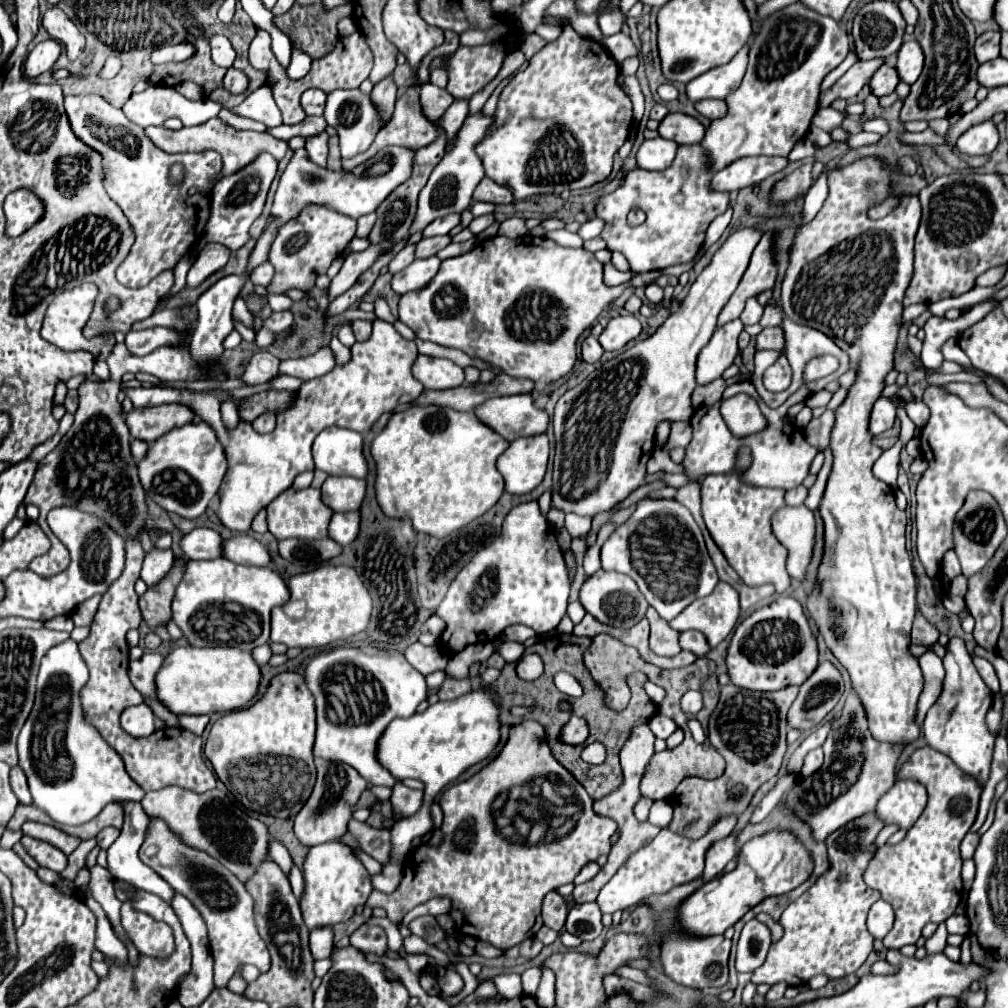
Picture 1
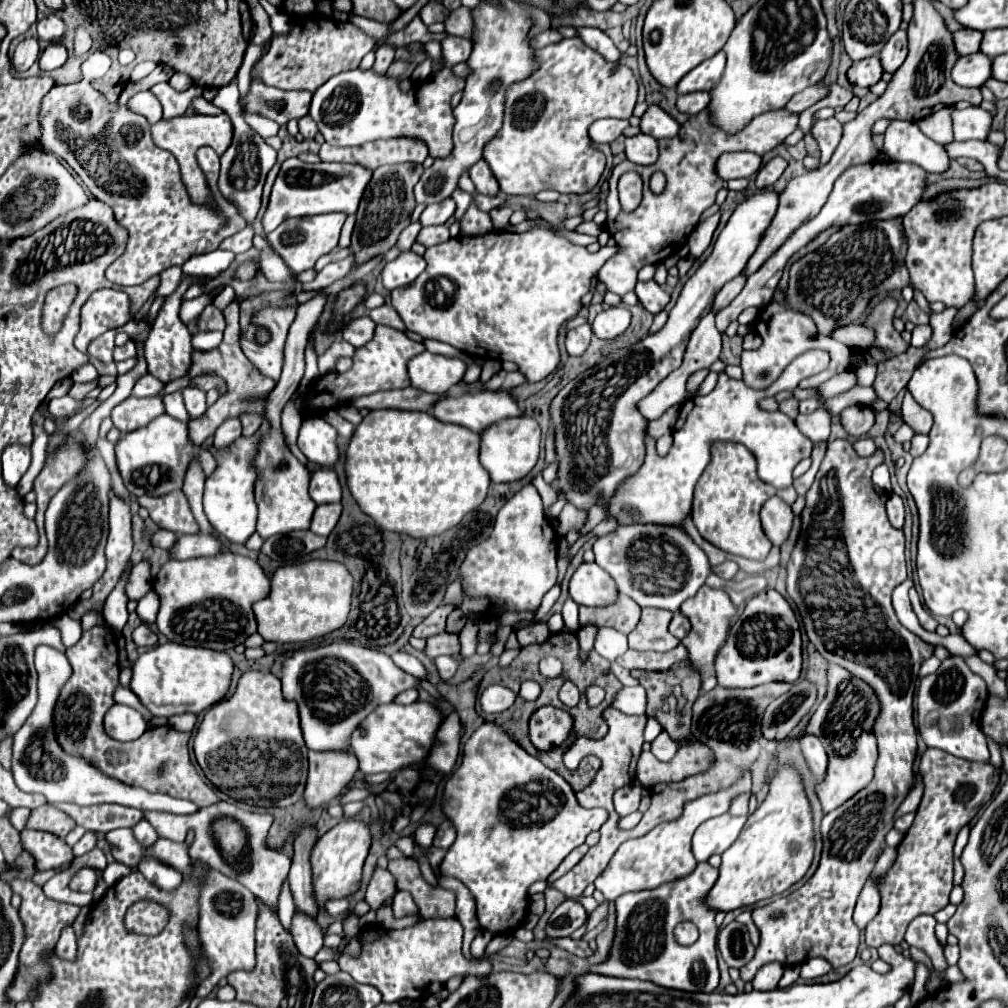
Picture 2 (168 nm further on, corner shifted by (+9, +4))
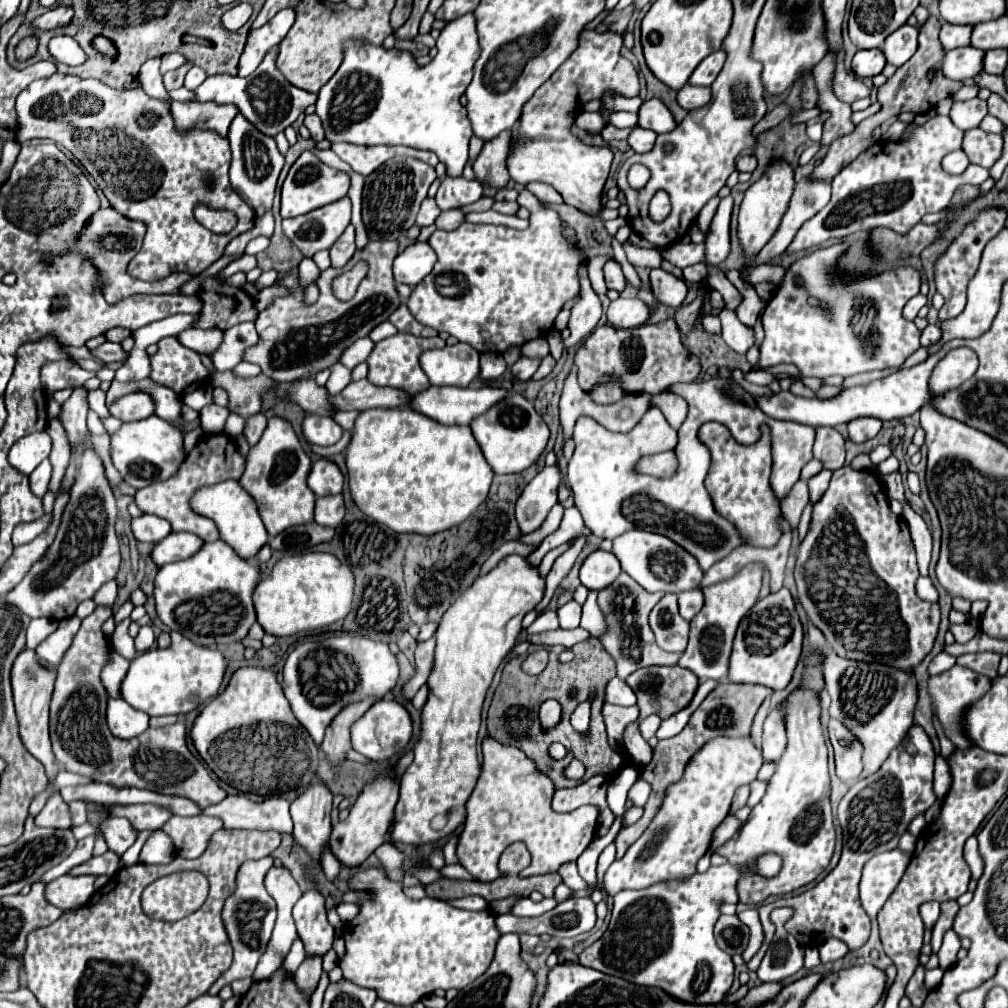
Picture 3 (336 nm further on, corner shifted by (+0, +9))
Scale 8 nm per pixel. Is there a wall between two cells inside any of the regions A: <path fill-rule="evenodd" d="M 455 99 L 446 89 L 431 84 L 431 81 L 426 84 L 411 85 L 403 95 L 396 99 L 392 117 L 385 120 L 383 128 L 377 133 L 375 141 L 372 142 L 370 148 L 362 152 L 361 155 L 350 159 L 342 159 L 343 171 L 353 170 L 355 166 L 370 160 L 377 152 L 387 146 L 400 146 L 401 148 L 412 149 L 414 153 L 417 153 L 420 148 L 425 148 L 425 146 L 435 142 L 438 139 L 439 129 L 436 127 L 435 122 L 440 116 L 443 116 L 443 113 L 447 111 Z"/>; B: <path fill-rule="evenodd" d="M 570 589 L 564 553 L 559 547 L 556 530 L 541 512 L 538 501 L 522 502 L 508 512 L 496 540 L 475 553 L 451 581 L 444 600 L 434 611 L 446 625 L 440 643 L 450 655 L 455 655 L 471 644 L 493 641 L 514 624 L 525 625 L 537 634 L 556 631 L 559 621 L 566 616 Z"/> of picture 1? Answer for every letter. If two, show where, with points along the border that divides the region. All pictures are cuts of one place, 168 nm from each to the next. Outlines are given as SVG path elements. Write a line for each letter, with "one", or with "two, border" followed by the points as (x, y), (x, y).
A: two, border (420, 85), (418, 100), (421, 112), (434, 122)
B: one

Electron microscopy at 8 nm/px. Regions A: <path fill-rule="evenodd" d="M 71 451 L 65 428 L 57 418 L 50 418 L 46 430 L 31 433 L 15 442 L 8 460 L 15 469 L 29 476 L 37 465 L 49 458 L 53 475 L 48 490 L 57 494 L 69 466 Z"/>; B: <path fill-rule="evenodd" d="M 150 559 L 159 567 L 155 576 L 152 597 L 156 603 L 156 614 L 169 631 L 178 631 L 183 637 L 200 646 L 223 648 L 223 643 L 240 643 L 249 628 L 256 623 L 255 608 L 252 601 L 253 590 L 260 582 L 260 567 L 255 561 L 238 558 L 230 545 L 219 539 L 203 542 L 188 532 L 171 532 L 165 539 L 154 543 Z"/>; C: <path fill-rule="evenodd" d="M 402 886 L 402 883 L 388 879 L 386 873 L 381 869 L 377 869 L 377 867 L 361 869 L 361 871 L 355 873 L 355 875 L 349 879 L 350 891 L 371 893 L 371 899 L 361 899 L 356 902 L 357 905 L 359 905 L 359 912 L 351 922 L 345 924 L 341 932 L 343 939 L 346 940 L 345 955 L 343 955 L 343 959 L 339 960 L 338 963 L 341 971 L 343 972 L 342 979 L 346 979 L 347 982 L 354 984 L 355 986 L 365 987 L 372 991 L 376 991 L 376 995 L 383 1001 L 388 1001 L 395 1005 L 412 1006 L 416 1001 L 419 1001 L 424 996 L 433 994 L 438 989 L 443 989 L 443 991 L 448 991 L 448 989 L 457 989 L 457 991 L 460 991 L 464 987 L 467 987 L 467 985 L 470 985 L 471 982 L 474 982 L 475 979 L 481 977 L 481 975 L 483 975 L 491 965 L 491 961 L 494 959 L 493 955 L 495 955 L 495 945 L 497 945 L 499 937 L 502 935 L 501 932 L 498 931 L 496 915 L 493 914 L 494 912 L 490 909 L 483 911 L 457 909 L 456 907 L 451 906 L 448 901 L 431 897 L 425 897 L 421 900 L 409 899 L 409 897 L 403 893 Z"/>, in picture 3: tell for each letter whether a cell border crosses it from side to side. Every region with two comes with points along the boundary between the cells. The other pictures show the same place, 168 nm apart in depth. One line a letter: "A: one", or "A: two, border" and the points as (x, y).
A: two, border (46, 430), (51, 439), (51, 450), (48, 457)
B: two, border (204, 542), (190, 556), (175, 562), (168, 562), (160, 568)
C: one

